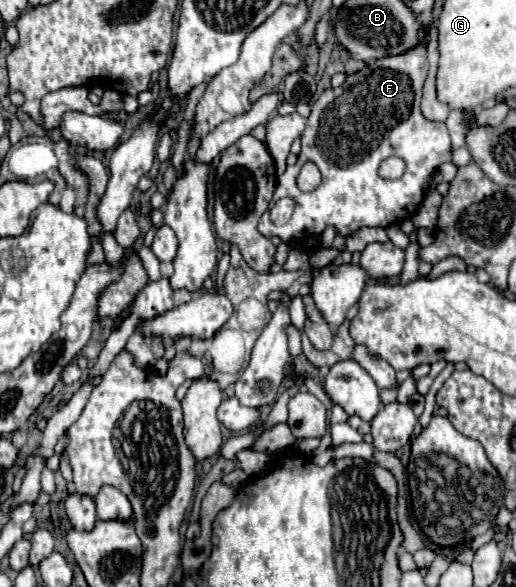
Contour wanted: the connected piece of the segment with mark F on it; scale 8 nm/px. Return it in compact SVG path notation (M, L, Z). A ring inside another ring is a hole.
M420 27L420 45L416 49L408 49L408 53L392 55L392 57L382 57L372 63L368 63L362 71L356 71L354 75L348 75L346 81L336 87L336 89L326 89L318 101L312 105L312 113L306 121L306 129L302 133L302 151L298 155L298 161L278 177L278 185L274 191L272 203L276 203L282 197L290 197L296 207L292 213L292 219L286 225L276 227L270 221L270 213L266 211L260 217L258 231L264 237L280 237L284 243L298 243L302 251L312 253L320 247L320 237L328 225L336 229L338 235L348 237L354 231L362 227L390 227L396 225L404 219L410 219L418 205L424 199L426 189L430 187L430 177L432 173L446 161L450 161L450 135L444 123L438 121L428 121L424 119L420 111L420 101L422 101L422 85L428 75L428 59L426 59L426 43L428 43L428 27ZM386 157L400 157L406 163L406 171L400 179L388 181L378 175L378 165ZM312 161L320 167L322 173L322 183L318 189L304 193L296 185L296 177L300 167Z

